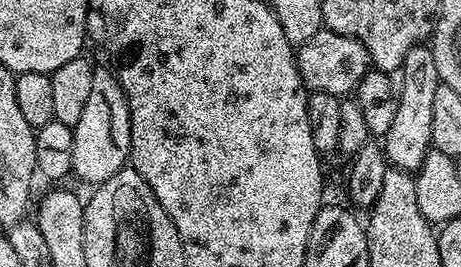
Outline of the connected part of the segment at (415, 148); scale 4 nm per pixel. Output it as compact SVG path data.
M421 44L410 48L410 52L406 52L404 57L404 65L398 71L398 77L400 77L400 82L398 78L399 100L394 123L384 135L382 147L389 165L395 169L414 172L420 168L422 160L431 147L431 109L434 106L437 88L442 85L438 76L438 64L434 64L431 45Z

